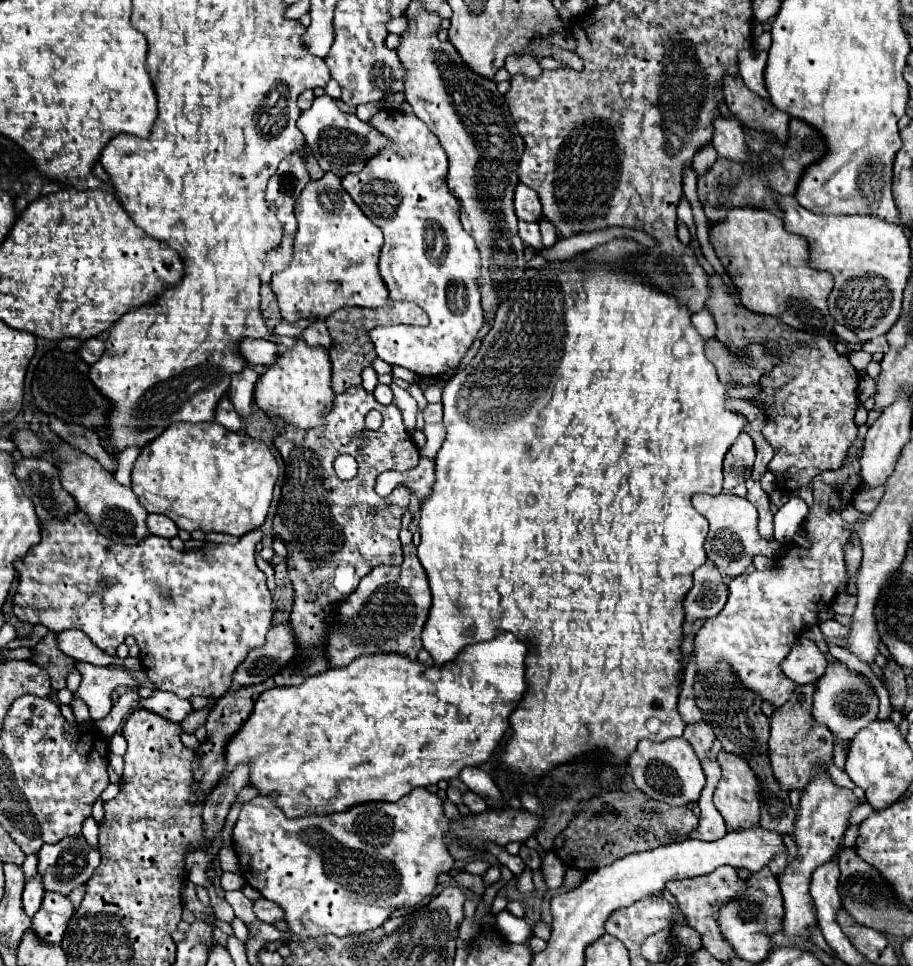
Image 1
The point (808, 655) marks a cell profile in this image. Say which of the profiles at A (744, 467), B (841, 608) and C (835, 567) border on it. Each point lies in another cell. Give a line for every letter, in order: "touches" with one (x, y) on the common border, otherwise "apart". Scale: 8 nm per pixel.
A: apart
B: apart
C: touches (783, 659)

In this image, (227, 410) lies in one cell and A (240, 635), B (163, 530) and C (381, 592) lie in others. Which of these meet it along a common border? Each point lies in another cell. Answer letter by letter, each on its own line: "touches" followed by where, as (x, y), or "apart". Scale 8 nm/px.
A: apart
B: apart
C: apart

